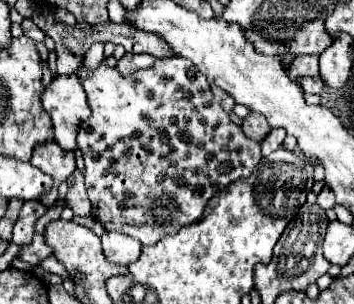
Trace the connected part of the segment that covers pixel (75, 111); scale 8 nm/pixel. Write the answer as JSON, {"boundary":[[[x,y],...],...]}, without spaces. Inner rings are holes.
{"boundary":[[[60,75],[54,79],[42,95],[42,105],[52,117],[56,143],[64,151],[76,151],[78,127],[90,117],[90,105],[86,101],[84,87],[78,75]]]}

